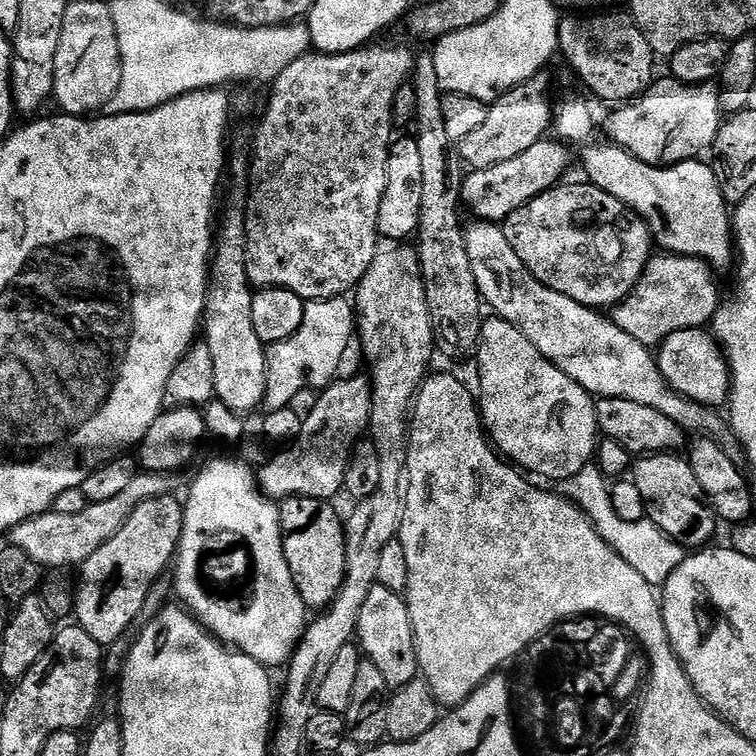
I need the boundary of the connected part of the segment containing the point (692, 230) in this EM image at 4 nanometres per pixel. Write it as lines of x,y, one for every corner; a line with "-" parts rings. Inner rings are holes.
611,142
592,144
584,152
584,172
587,179
595,186
606,190
618,202
638,213
651,232
657,249
674,256
693,256
711,264
713,269
733,267
734,264
734,220
730,215
729,205
724,203
722,190
718,190
718,178
711,163
703,159
687,160
681,164
670,164
655,168
652,164
634,158
624,148

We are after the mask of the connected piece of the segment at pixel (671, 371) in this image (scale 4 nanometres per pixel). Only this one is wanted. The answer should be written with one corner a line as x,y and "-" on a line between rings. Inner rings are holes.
704,328
678,330
678,334
670,334
670,338
660,343
655,358
662,378
680,396
717,410
729,403
732,395
732,372
728,368
728,359
724,357
720,341
711,331

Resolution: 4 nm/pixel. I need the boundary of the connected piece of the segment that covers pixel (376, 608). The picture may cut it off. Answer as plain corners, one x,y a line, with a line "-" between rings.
375,584
362,605
362,614
358,614
358,626
355,639
358,647
373,664
375,675
387,682
389,689
395,690
406,686
417,679
420,664
416,661
416,639
410,622
407,599
394,590
386,590
380,584

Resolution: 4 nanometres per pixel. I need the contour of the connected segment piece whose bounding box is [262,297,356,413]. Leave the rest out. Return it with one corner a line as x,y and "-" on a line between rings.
347,297
310,300
305,303
302,326
286,342
267,349
267,388
262,405
265,413
293,405
304,390
322,390
337,377
337,372
355,335
355,307

